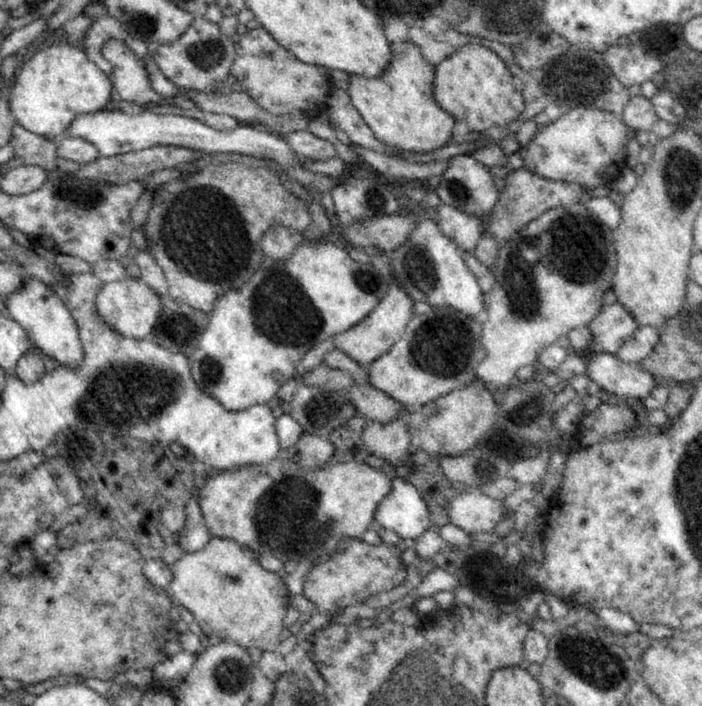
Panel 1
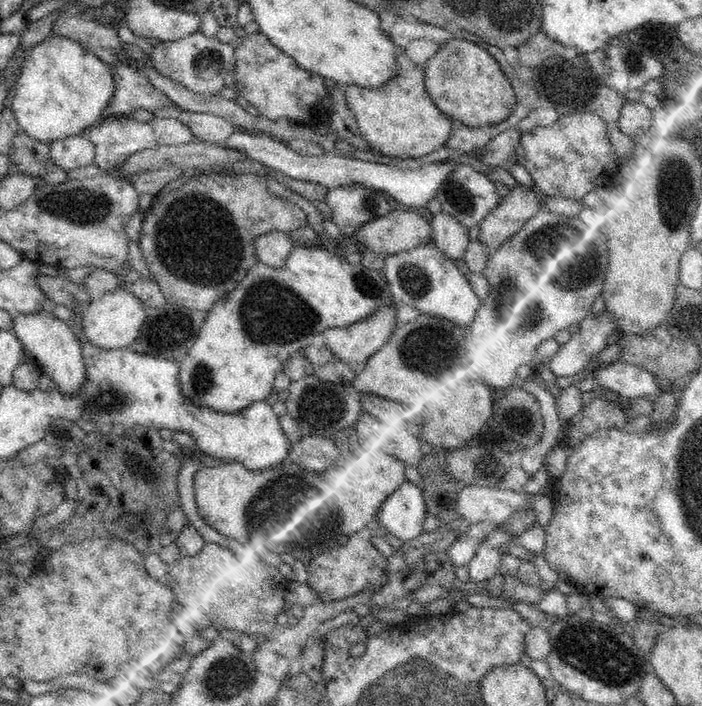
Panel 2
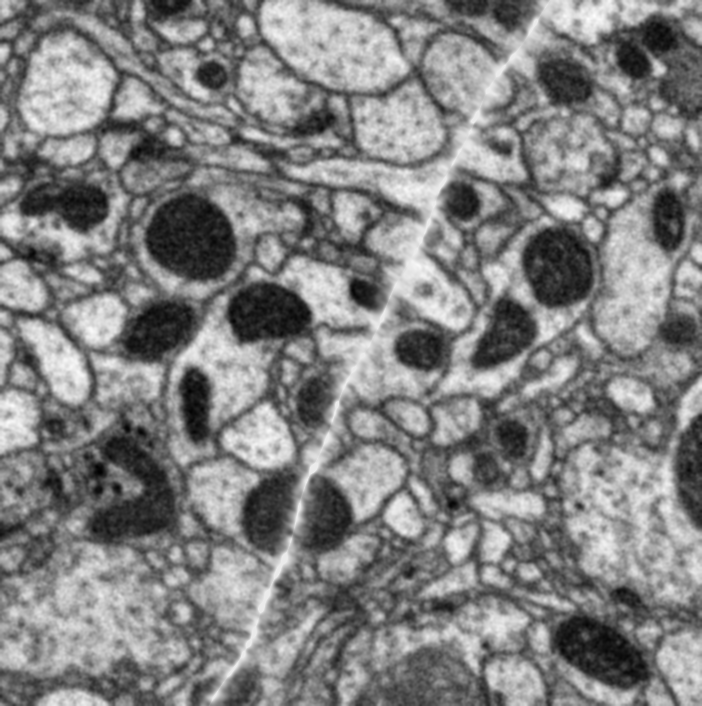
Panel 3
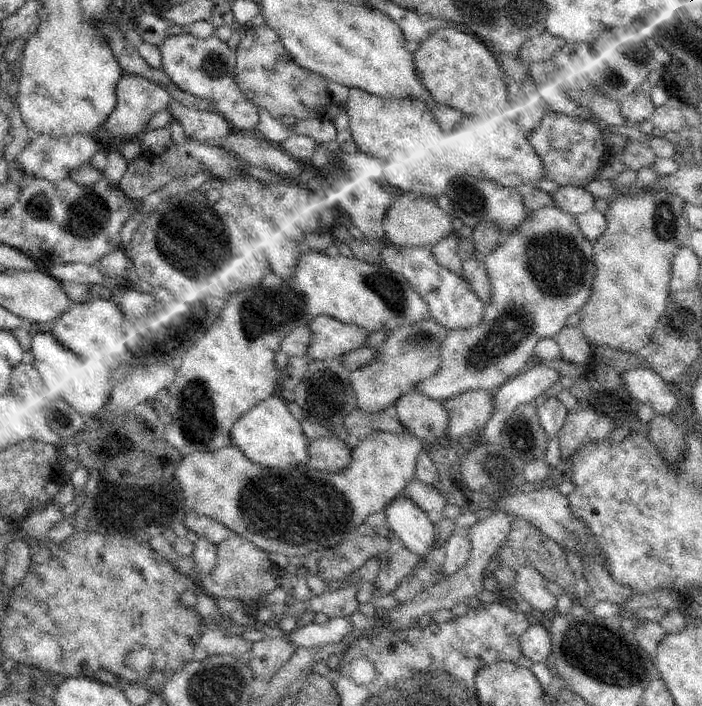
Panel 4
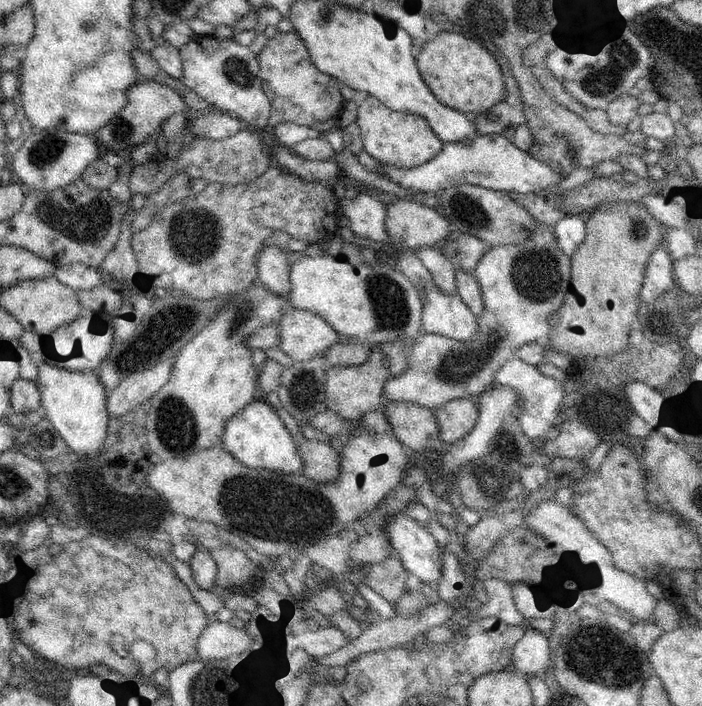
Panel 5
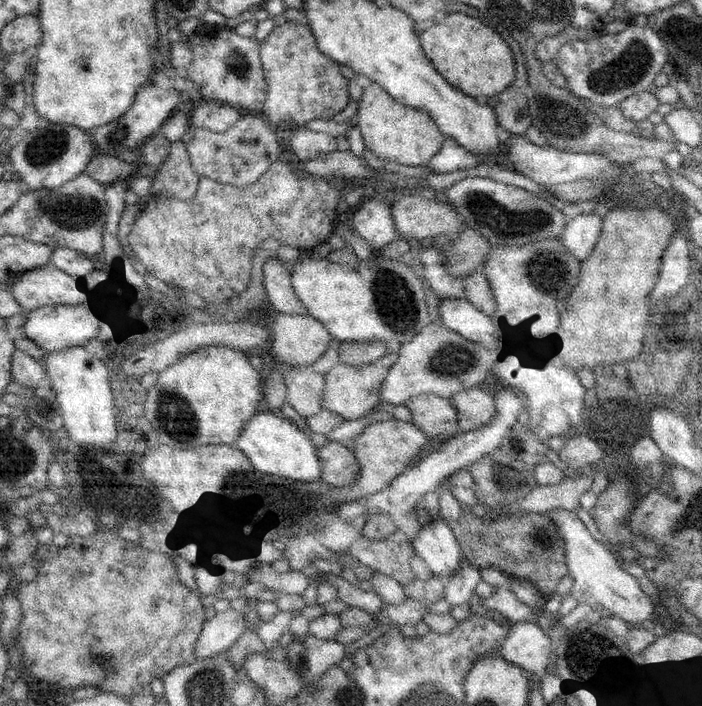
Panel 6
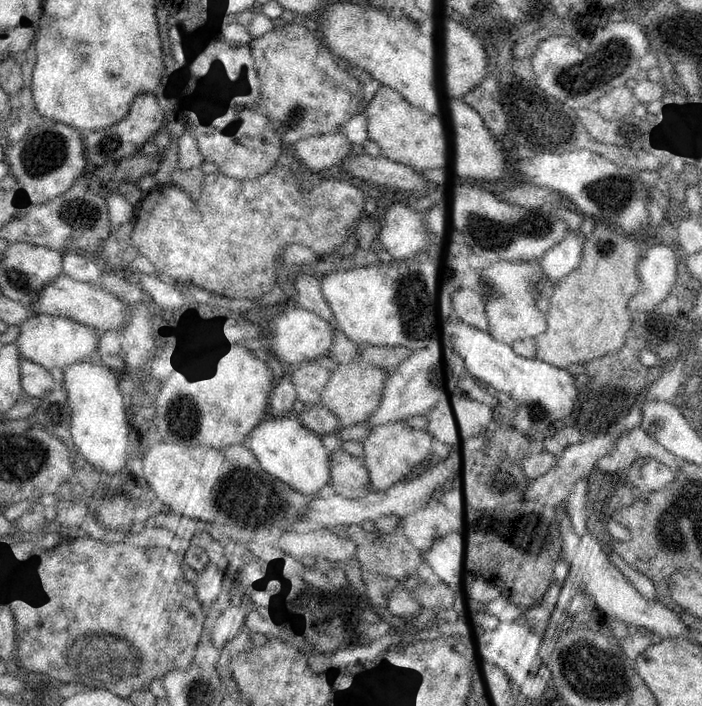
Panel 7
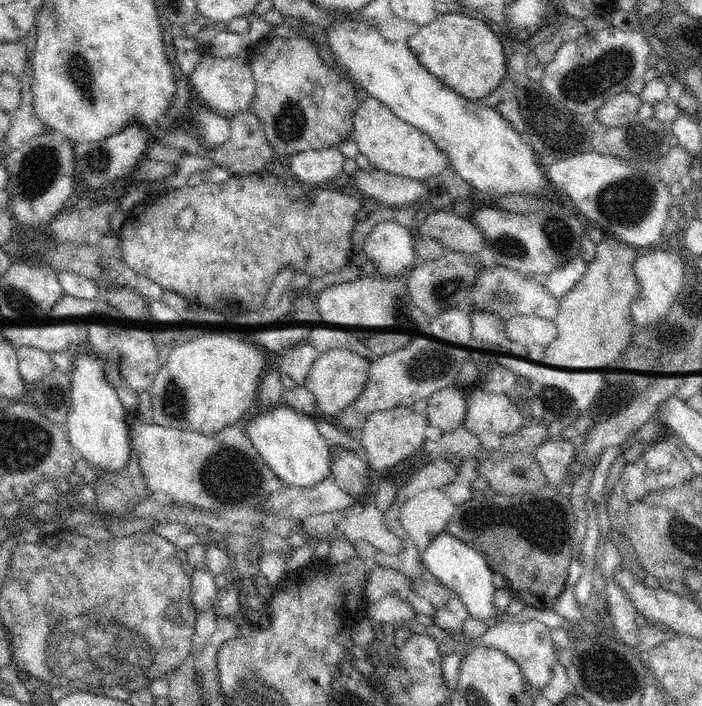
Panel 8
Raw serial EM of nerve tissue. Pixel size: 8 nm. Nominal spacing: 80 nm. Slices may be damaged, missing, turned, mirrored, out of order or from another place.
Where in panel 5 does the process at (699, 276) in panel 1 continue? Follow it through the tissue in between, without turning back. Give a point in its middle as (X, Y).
(660, 274)

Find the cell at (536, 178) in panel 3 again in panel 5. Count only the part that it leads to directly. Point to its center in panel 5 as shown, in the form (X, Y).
(557, 152)

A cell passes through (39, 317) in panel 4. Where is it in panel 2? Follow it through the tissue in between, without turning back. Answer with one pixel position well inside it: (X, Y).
(16, 291)

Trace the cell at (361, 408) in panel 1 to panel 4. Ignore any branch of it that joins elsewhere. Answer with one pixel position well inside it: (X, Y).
(428, 419)

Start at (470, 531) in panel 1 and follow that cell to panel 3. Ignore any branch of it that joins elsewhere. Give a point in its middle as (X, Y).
(531, 506)

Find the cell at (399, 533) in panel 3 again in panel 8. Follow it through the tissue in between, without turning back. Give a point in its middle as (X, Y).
(456, 565)

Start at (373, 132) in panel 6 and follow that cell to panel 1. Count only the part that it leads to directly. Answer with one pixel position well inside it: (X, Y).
(399, 109)

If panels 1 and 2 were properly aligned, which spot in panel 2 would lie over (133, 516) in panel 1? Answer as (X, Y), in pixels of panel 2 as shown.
(127, 516)

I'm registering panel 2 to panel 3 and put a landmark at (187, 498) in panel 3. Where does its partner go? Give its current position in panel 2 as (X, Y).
(184, 499)

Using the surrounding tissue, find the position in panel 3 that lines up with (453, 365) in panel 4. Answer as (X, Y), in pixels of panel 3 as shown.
(445, 373)

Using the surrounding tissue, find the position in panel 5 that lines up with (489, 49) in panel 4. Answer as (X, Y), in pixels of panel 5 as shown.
(489, 55)

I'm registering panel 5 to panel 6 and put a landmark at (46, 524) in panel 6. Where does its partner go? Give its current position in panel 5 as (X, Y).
(46, 531)

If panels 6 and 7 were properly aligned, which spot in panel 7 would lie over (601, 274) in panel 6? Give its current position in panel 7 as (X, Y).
(588, 282)

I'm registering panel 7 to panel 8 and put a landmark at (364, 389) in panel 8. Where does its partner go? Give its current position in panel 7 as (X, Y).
(372, 402)

